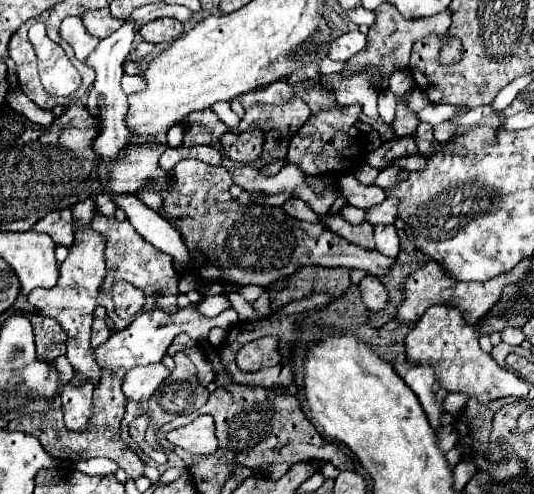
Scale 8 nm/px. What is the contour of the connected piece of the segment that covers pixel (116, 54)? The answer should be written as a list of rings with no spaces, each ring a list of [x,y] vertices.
[[[124,22],[122,28],[118,28],[114,34],[100,40],[96,50],[86,58],[86,66],[90,66],[96,72],[96,80],[88,94],[88,110],[100,120],[100,134],[98,134],[98,140],[94,140],[94,150],[102,158],[116,158],[116,154],[122,152],[130,144],[130,130],[124,124],[126,94],[120,88],[120,80],[122,80],[122,64],[126,62],[130,54],[134,36],[136,36],[134,24]]]

